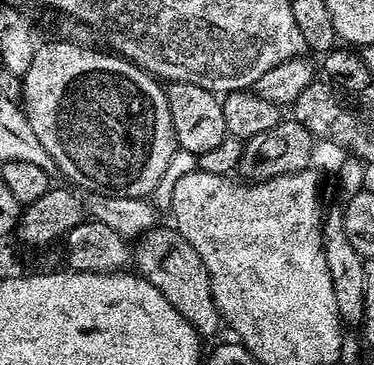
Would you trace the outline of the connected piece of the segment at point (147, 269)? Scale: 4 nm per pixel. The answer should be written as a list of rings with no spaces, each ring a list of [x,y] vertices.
[[[158,224],[153,230],[139,235],[137,242],[140,243],[134,246],[134,266],[142,277],[154,284],[154,288],[158,288],[158,292],[174,304],[174,308],[178,308],[180,315],[196,329],[197,334],[207,336],[218,333],[222,315],[212,299],[206,266],[202,264],[198,252],[194,252],[190,240],[183,238],[171,225]]]

